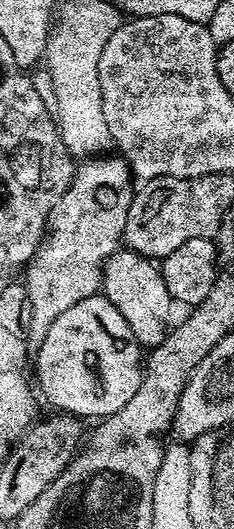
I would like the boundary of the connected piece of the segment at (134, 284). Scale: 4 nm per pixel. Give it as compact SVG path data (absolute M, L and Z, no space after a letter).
M121 247L109 257L104 264L104 279L102 282L102 295L114 307L118 307L118 315L126 319L126 324L130 326L130 331L134 331L134 339L145 350L151 351L168 338L170 324L168 320L172 317L174 302L170 291L166 291L166 279L162 279L159 264L151 257L143 257L140 253L135 253L132 249Z

